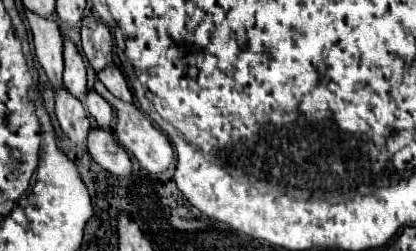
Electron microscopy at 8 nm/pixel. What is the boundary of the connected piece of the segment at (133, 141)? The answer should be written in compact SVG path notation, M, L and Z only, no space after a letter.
M99 81L95 83L93 89L95 89L101 97L105 97L113 107L117 107L117 129L115 129L115 135L117 135L117 141L121 143L121 147L123 147L125 151L129 151L129 153L139 161L139 165L141 165L143 169L147 169L149 173L165 173L167 167L169 167L169 165L173 163L173 159L175 159L173 147L171 147L167 135L165 135L161 129L157 129L157 127L149 121L149 117L147 117L143 111L139 111L133 103L117 103L117 99L113 99L113 95L109 95L109 91L107 91Z

